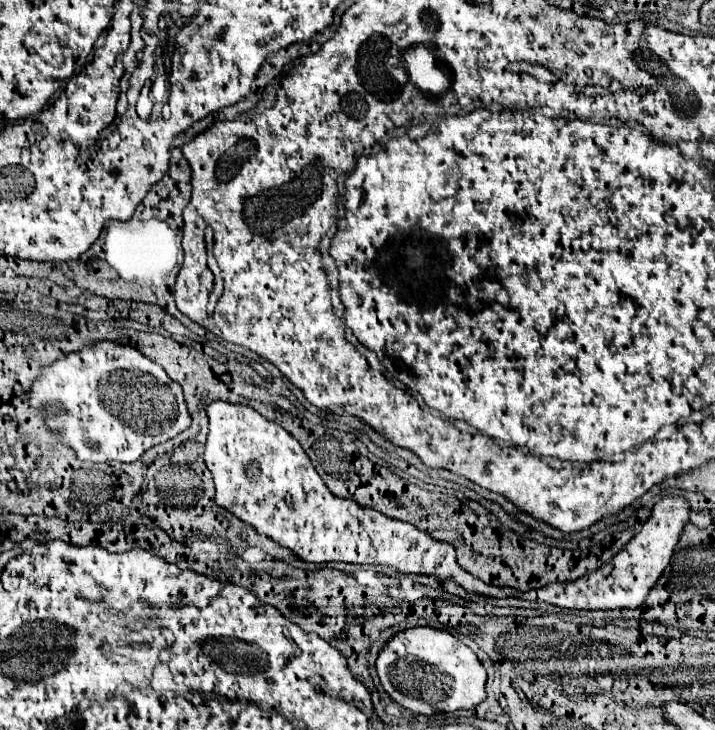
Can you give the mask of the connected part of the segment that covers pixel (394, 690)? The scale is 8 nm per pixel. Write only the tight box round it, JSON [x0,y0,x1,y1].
[376,627,486,713]

